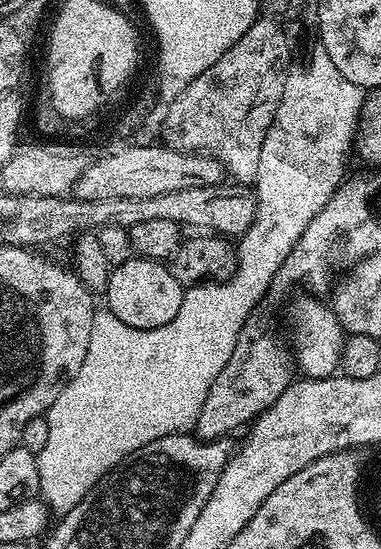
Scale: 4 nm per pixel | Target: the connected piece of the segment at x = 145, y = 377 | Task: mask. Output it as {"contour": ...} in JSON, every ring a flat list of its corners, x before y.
{"contour":[[315,46,315,49,308,54,303,68,298,68,287,73,285,95,281,98,281,106,277,106,273,126,269,126,269,134,265,134,265,143,261,146,261,162,257,166,257,178,253,185,255,217,247,233,238,237,237,263,234,272,226,280,204,282,188,287,183,294,181,310,177,310,177,318,173,318,173,322,153,330,137,330,133,326,125,326,125,322,121,322,121,318,117,318,109,311,96,311,93,328,89,334,89,350,85,350,81,370,77,370,77,378,73,378,73,382,69,382,69,386,65,386,65,390,61,390,61,394,57,394,57,402,53,402,53,406,45,414,47,425,49,425,49,438,45,442,45,450,37,453,39,462,38,495,47,503,47,507,51,509,52,513,62,514,73,510,73,506,77,506,77,502,81,502,85,498,85,494,89,494,89,490,93,490,93,486,98,480,118,468,124,460,131,457,137,450,144,448,149,442,153,442,157,438,182,433,194,425,195,420,201,414,201,406,205,406,205,394,209,394,209,386,213,386,213,378,217,378,217,374,221,374,221,366,225,366,225,362,229,362,229,354,233,354,233,346,237,346,237,338,241,334,241,330,247,325,247,321,252,319,254,312,251,311,258,306,259,299,270,290,271,284,273,288,285,258,289,258,293,246,297,246,301,234,305,234,305,226,309,226,309,222,313,222,313,218,322,210,325,202,329,202,329,198,343,183,345,179,343,171,347,168,347,155,350,152,352,155,353,145,356,143,357,133,361,127,361,113,365,108,364,89,349,82,349,78,344,78,341,70,337,70,337,66,330,60,329,54,325,54,325,50,321,46]]}

